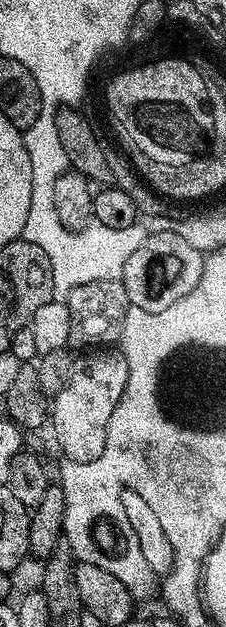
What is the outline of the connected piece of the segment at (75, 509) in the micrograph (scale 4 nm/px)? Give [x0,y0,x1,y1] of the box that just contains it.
[60,457,159,599]

